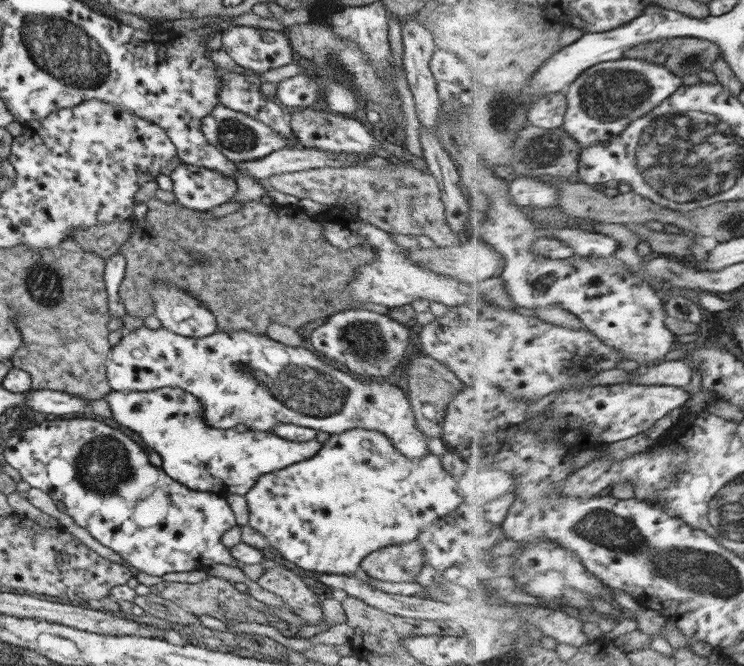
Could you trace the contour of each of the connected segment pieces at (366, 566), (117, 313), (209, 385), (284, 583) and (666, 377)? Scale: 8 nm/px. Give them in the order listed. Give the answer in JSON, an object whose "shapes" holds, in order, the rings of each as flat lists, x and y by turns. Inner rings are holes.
{"shapes":[[[417,540,379,548,362,559,360,571,384,582,416,582,416,574,426,565]],[[117,252,105,261,105,291,107,292,107,305,110,317,123,319,125,308,119,301,118,291,125,277,125,260,121,252]],[[143,326,138,328,135,332,127,332,122,336,122,339,116,346,112,347,108,355,106,363,107,378,112,391,118,392,146,392,150,390,156,390,157,388,172,387,183,388,186,392,196,396,198,400,201,400,203,404,203,417,205,421,212,425,214,428,226,429,234,428,237,424,246,424,250,431,254,432,273,432,274,426,283,422,284,424,296,424,296,426,304,426,304,428,314,428,314,430,322,430,322,432,328,432,328,434,340,434,353,428,362,428,366,430,376,430,381,432,384,436,387,436,392,443,392,447,396,451,400,452,400,455,404,454,404,457,412,461,420,461,430,453,428,450,428,438,425,434,422,434,417,430,416,419,414,411,411,407,411,401,404,394,403,389,397,388,392,384,376,380,355,380,348,371,339,371,330,367,318,359,318,354,313,354,310,350,300,347,290,347,280,342,270,339,267,335,254,335,248,331,234,331,232,333,224,333,217,330,216,333,203,338,191,338,186,336,180,336,174,332,170,332,166,328,160,328,158,330,150,330]],[[279,564,270,568,260,577,257,583,265,590,280,596,296,614,307,622,316,624,317,620,324,619,321,605,318,603,318,594,297,570,286,569]],[[684,360,666,362,655,366,640,366,634,370,635,374,630,379,630,383,684,387,688,381,692,380,692,374,694,374,692,368,693,366]]]}

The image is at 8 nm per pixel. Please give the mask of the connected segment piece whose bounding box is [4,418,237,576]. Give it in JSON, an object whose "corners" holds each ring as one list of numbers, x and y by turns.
{"corners":[[72,418,41,422,7,440,4,458,12,468,20,472,24,482,31,488,40,489,55,501,64,504,78,526,120,554,138,571,152,576,168,572,208,569,213,564,237,566,221,536,237,525,234,511,225,497,213,492,192,490,177,480,170,479,161,468,150,464,146,452,128,435,110,428,96,419]]}

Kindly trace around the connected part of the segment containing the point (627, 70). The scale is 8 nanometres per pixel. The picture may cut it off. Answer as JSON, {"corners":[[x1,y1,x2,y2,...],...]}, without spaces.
{"corners":[[624,58,589,68,567,89,566,131,584,149,622,135,638,118,658,108,684,85,682,77,667,65]]}

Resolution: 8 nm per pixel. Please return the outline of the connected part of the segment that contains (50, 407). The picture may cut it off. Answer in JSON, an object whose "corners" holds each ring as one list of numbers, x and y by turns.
{"corners":[[28,389,25,391,25,402,27,406,36,412,49,415,68,415,85,413,90,410,87,402,90,398,82,398,73,394,53,391,50,389]]}

